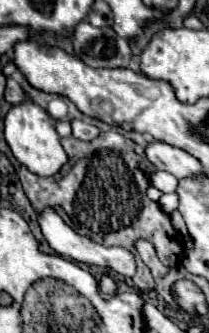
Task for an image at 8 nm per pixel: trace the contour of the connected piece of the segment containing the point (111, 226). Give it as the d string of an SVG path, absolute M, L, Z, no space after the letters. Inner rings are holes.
M105 131L93 141L79 141L75 137L61 139L63 149L69 155L69 165L55 177L39 177L31 173L27 167L19 169L19 179L23 183L23 191L29 197L31 205L37 209L53 207L61 217L65 215L65 223L71 225L77 233L107 245L107 247L125 247L135 255L137 273L133 275L133 283L141 293L155 289L155 281L141 261L135 249L135 241L139 237L151 241L159 253L159 259L181 259L183 245L179 241L179 233L171 225L169 215L157 207L159 203L147 197L149 179L141 169L143 157L133 151L133 141L115 131Z

